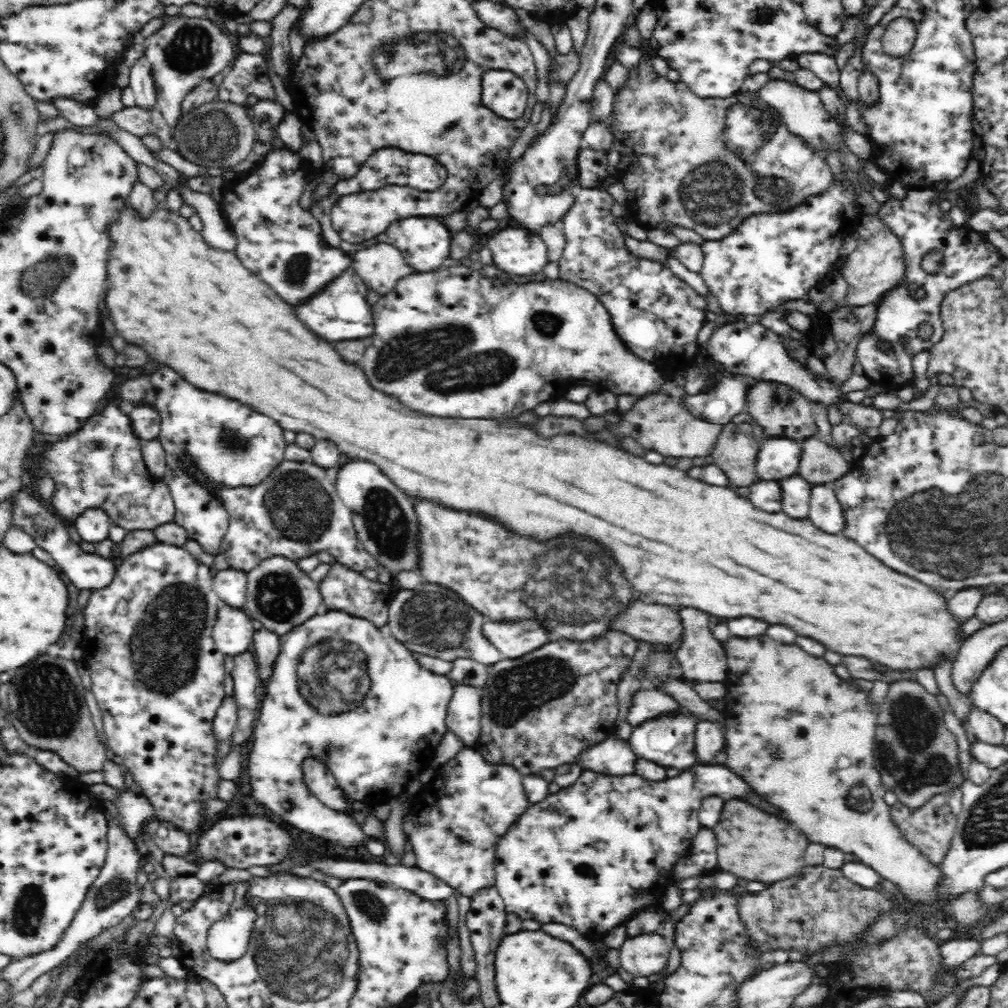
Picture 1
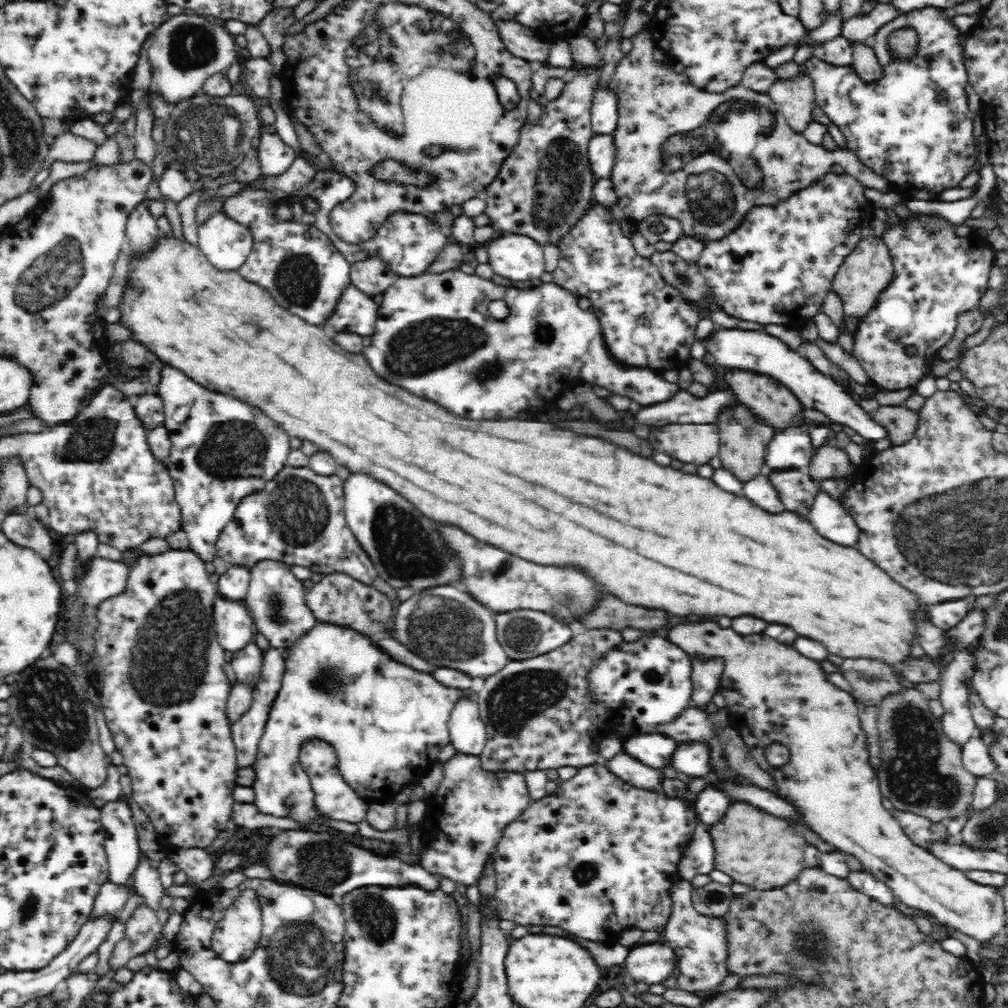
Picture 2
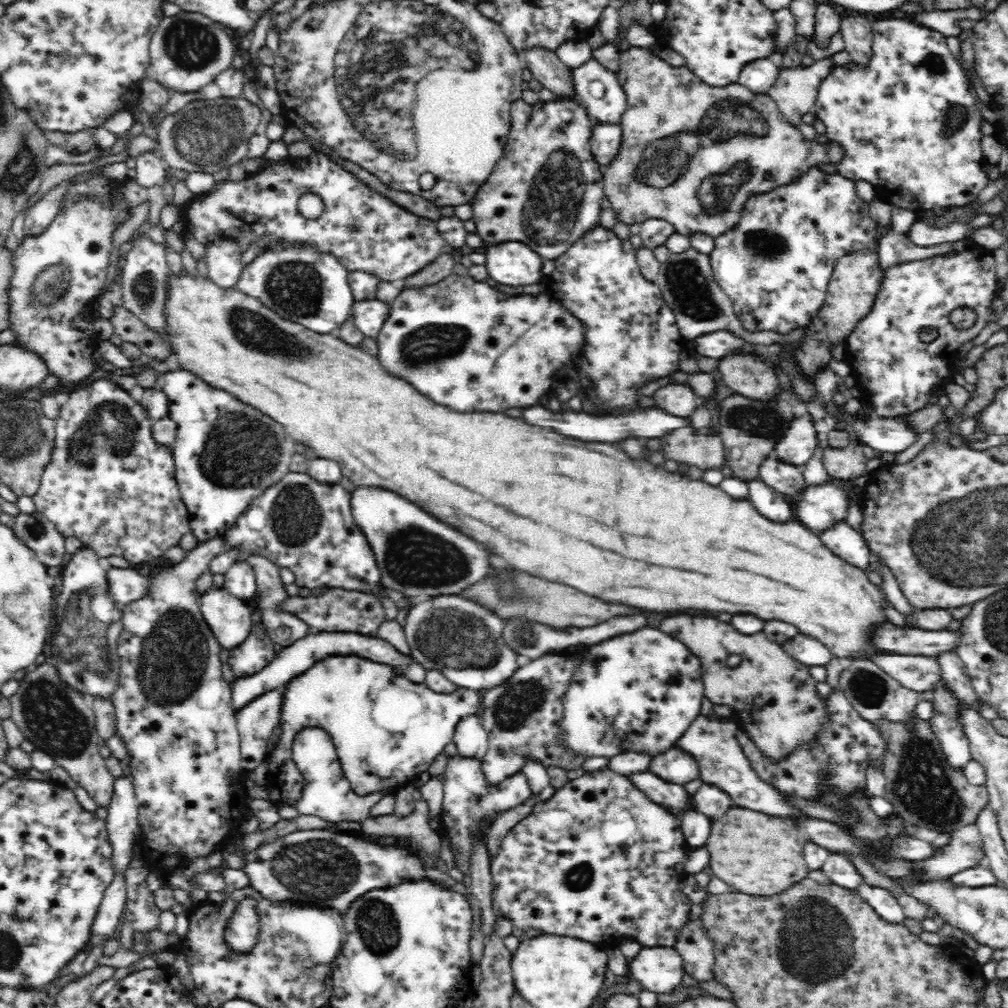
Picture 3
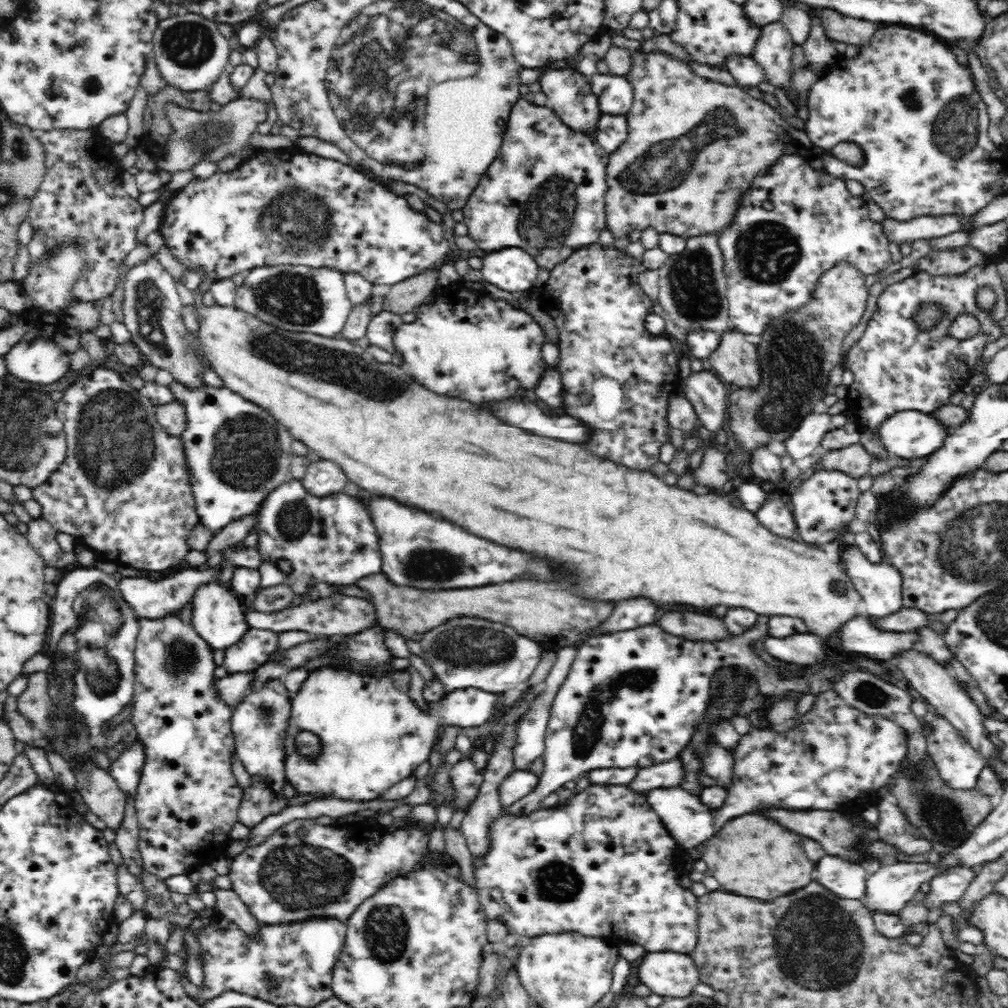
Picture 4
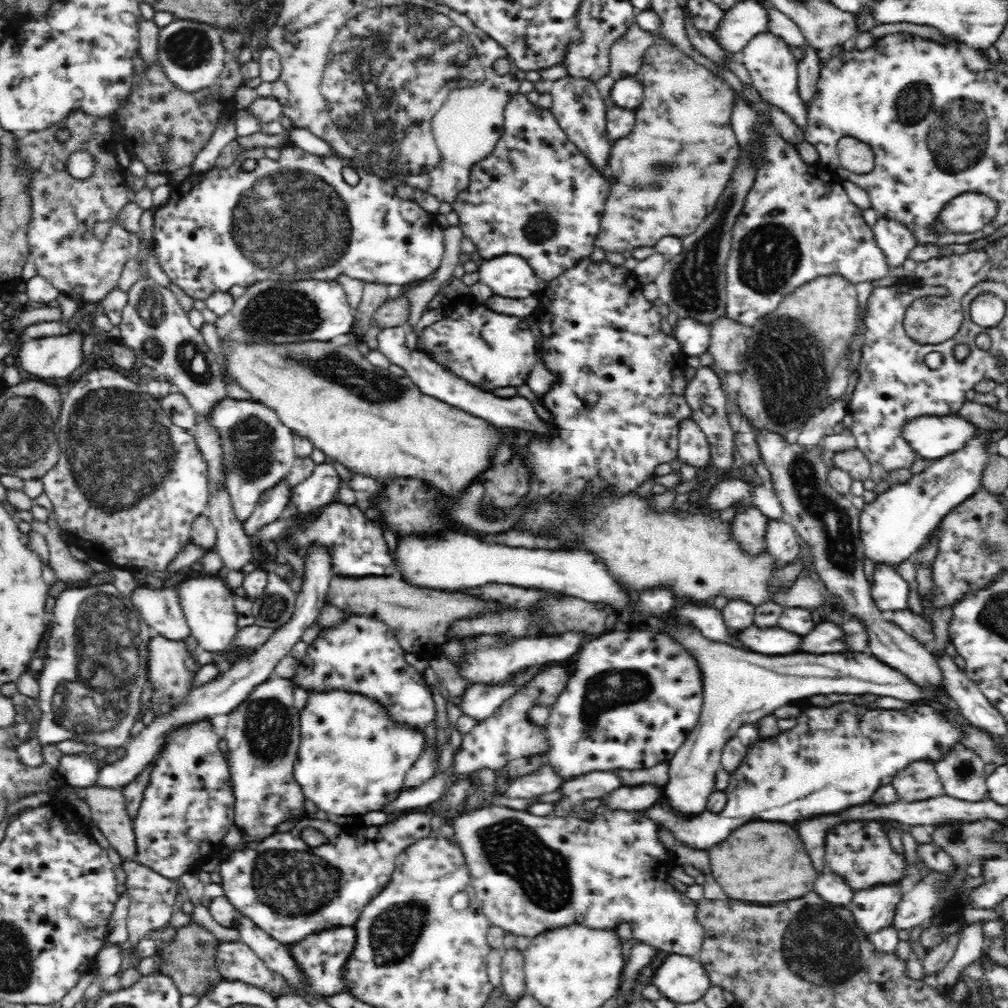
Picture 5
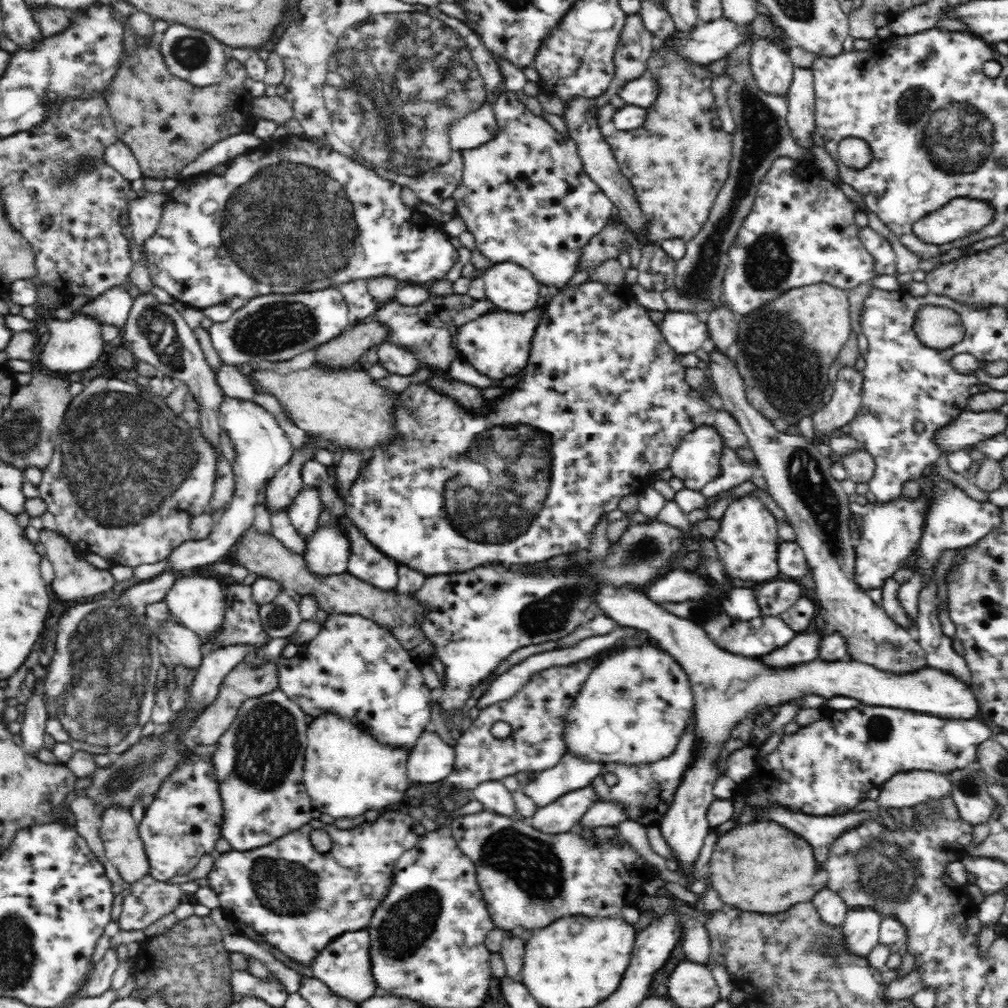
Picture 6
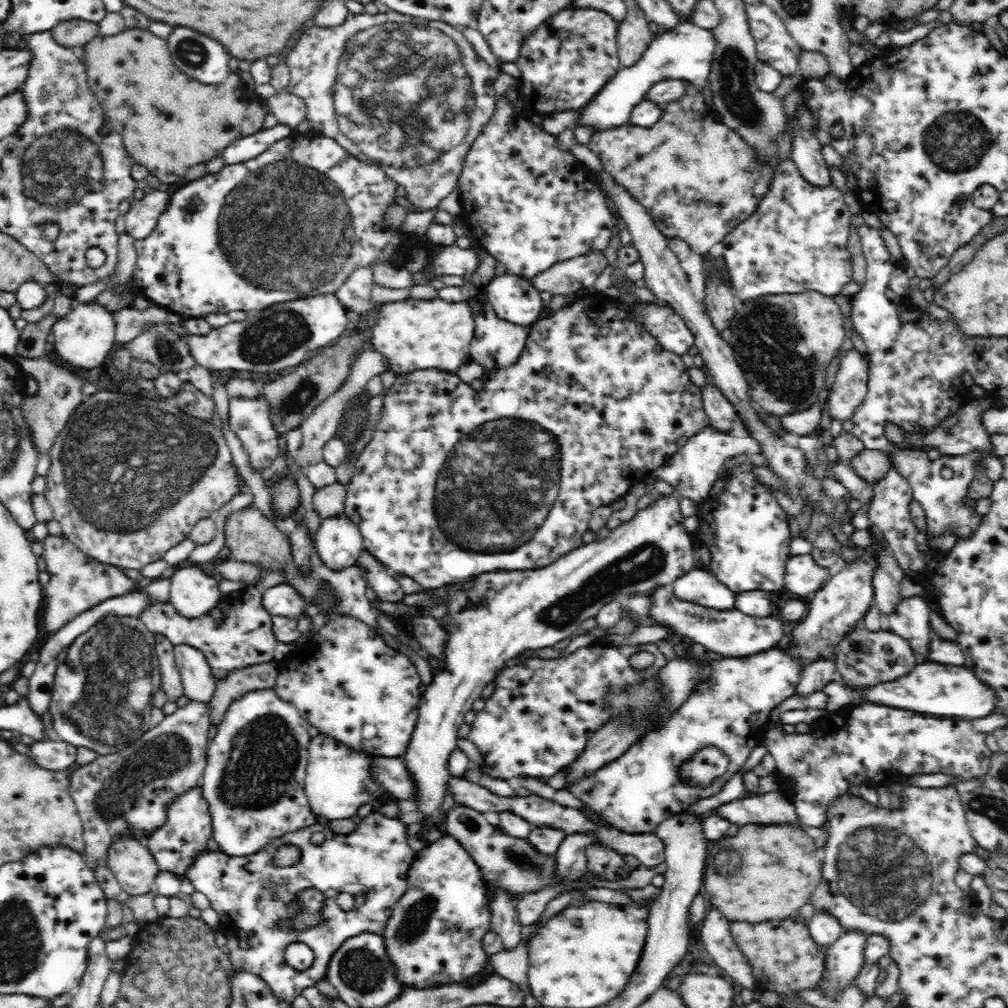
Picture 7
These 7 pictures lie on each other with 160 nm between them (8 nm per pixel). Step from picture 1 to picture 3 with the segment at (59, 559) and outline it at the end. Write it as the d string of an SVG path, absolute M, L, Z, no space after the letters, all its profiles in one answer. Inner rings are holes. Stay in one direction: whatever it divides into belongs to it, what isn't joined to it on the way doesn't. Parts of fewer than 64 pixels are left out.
M107 566L108 594L121 606L140 600L149 588L148 579L136 572L136 568Z

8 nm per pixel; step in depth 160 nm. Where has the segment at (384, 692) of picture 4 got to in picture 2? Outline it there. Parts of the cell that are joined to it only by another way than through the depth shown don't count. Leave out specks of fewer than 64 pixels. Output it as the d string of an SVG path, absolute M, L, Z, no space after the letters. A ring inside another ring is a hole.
M318 624L308 634L298 640L290 648L290 656L286 658L281 689L273 700L268 722L258 743L256 762L252 765L256 771L253 781L255 805L259 812L274 817L293 818L301 826L310 822L320 822L322 814L318 814L310 779L299 761L300 747L308 738L320 738L330 742L338 754L338 768L346 782L364 798L366 802L382 804L390 800L413 781L428 774L428 770L438 761L438 754L444 746L451 744L447 727L450 713L462 697L468 697L469 691L448 688L440 684L430 673L423 673L408 665L400 664L380 649L370 637L343 625ZM318 678L336 678L338 688L332 692L334 682L318 684ZM368 726L376 726L380 730L394 732L362 732ZM386 776L404 776L402 780L384 780Z

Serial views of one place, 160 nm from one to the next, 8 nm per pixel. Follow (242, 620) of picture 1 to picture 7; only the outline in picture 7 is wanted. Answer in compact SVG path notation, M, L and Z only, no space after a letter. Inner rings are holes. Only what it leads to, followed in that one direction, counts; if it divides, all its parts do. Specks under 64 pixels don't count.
M200 565L175 567L167 577L170 581L169 603L186 618L205 616L223 597L218 582Z

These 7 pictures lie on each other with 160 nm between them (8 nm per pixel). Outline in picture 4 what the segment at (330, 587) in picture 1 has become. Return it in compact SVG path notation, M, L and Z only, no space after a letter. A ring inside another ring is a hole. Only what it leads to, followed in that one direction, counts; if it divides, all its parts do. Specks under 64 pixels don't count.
M331 595L328 598L317 598L310 603L288 607L276 614L263 614L251 609L245 616L248 628L270 630L276 634L291 630L306 631L314 637L344 636L362 632L368 626L377 624L375 610L370 601L354 597Z

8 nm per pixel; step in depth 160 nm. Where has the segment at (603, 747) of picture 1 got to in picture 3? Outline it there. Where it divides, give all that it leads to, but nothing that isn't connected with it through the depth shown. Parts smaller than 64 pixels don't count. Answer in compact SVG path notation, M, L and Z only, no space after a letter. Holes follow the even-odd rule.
M650 771L633 773L629 779L648 799L663 805L676 817L682 818L690 809L695 809L693 795L686 791L684 785L664 780Z

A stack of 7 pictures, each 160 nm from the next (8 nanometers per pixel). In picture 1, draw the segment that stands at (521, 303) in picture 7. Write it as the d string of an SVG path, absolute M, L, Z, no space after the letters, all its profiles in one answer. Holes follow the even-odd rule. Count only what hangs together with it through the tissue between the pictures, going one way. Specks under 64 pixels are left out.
M520 226L505 227L493 234L486 246L491 250L492 262L497 271L506 272L510 276L530 276L544 270L548 263L546 243L538 234Z

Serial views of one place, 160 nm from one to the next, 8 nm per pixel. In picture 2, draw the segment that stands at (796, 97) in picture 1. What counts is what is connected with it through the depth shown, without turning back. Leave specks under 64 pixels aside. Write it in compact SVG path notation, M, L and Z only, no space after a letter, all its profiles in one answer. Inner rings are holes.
M806 71L793 78L778 78L768 89L767 94L792 131L802 133L812 121L810 112L817 103L813 80Z

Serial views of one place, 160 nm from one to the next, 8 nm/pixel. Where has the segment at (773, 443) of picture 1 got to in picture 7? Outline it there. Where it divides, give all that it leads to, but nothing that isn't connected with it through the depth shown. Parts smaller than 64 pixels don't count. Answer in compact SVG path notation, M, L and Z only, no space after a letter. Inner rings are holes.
M854 349L840 354L836 381L829 391L828 408L836 420L848 420L867 396L869 361L867 354Z

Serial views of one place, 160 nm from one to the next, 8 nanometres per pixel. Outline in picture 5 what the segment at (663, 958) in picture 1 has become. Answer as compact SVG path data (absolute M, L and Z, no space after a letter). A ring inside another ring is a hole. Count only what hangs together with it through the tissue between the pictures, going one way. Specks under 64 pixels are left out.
M676 954L664 960L653 982L662 996L680 1004L700 1000L713 985L698 958Z

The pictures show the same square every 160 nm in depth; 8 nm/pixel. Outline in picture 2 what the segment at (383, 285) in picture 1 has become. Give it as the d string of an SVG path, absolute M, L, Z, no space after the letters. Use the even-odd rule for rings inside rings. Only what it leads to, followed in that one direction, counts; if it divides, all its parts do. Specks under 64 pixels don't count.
M374 255L351 264L350 284L371 297L383 293L392 284L395 272L382 257Z

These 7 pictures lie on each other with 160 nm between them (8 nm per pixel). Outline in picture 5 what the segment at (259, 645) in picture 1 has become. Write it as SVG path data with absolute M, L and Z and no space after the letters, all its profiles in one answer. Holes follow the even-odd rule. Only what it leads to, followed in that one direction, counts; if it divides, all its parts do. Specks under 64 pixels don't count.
M287 678L268 679L228 714L227 765L235 796L235 826L242 831L243 843L263 843L278 833L277 829L285 821L305 815L306 798L293 775L301 724L292 692L294 687Z

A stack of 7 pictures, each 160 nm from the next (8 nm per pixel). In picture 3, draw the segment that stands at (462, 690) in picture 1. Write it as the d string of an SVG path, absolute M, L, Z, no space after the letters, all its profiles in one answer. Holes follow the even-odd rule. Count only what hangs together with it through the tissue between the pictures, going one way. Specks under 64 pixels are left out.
M472 714L457 721L453 741L457 746L457 754L482 761L488 740L487 729L481 723L479 715Z

